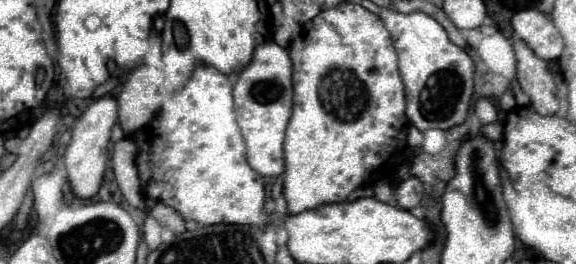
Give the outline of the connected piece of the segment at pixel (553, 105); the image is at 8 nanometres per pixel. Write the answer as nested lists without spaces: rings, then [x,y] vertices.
[[[514,40],[514,52],[518,58],[518,82],[520,88],[530,96],[532,108],[542,116],[556,114],[558,96],[548,64],[534,56],[534,50],[530,50],[524,40]]]

